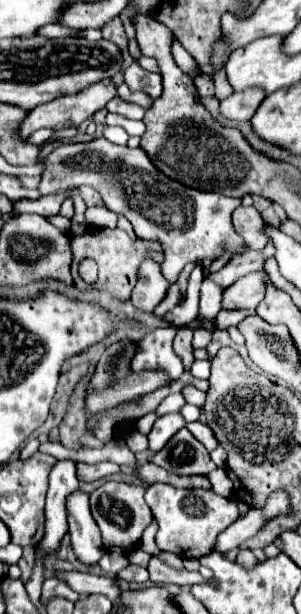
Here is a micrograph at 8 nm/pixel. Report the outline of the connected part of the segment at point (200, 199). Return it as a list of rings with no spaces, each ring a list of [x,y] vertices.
[[[97,138],[85,144],[63,144],[43,158],[41,164],[47,166],[47,174],[41,175],[38,187],[41,196],[59,194],[83,184],[93,186],[109,210],[125,216],[133,224],[137,238],[155,240],[163,246],[165,260],[161,272],[171,284],[175,284],[185,264],[201,262],[205,256],[219,258],[223,252],[233,254],[239,246],[245,246],[243,238],[231,224],[233,210],[241,206],[239,198],[191,190],[169,180],[139,148],[117,146],[105,138]]]

